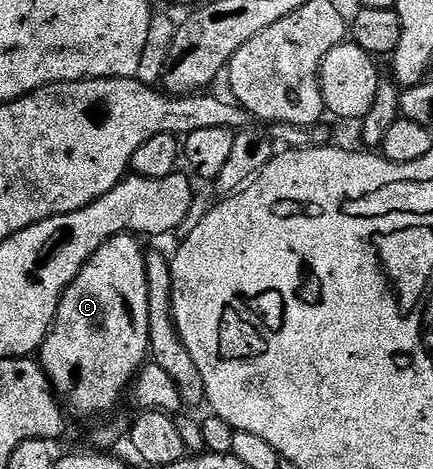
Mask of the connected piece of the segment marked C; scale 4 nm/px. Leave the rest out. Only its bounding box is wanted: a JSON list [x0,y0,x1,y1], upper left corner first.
[39,232,150,418]

